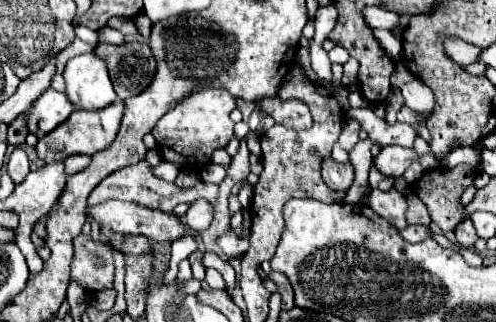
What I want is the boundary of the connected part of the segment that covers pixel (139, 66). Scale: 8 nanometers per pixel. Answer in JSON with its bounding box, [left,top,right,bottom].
[94,42,156,100]

